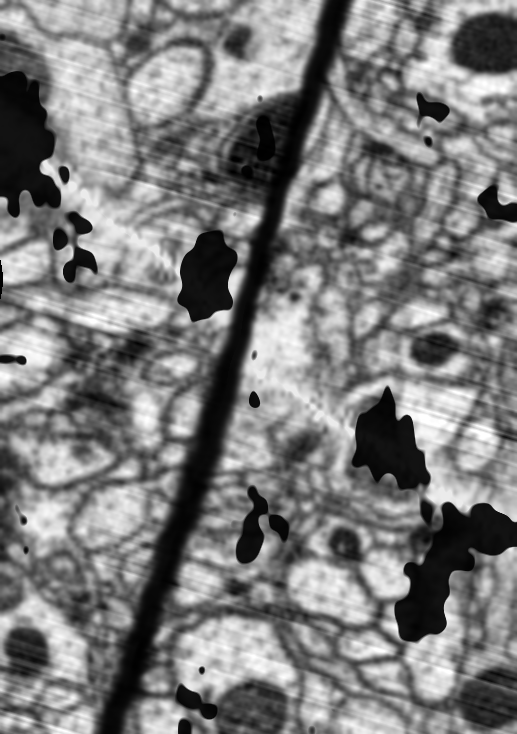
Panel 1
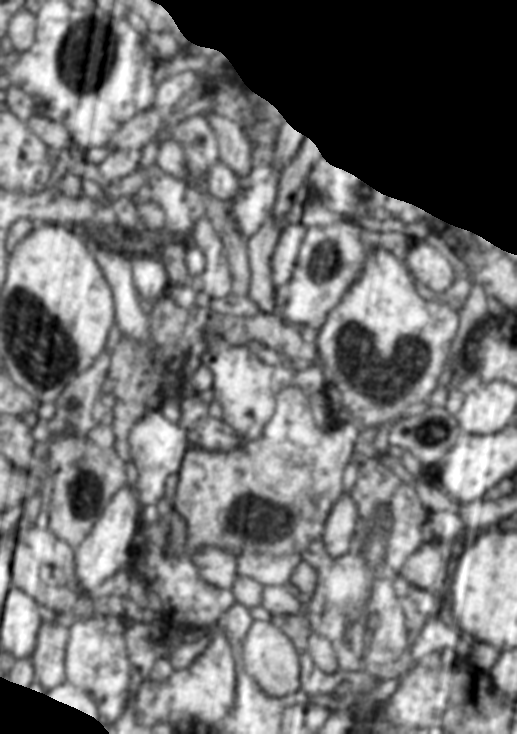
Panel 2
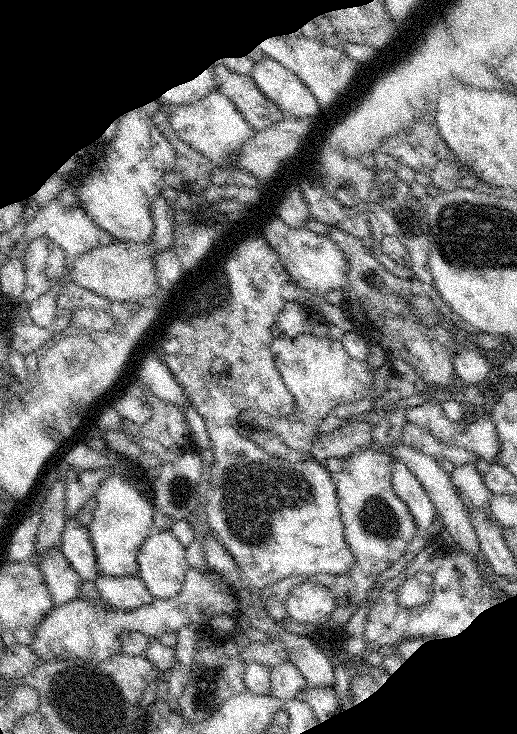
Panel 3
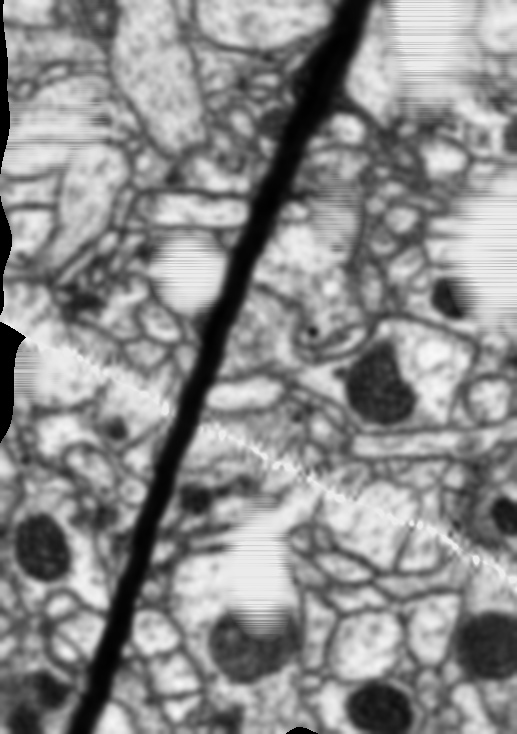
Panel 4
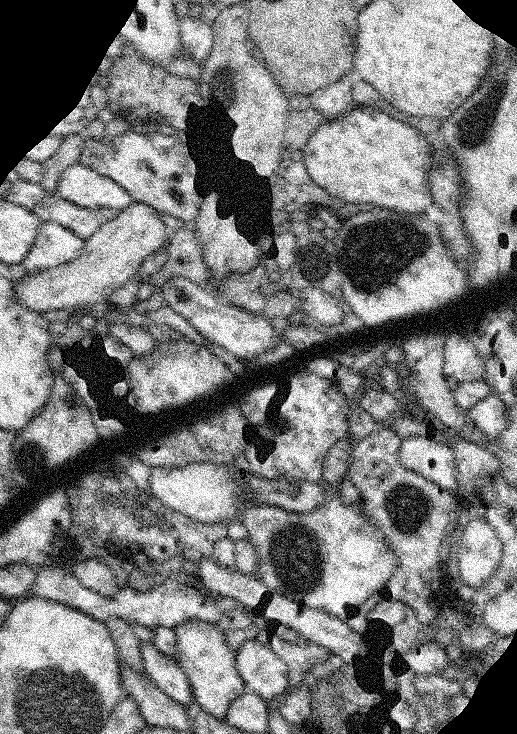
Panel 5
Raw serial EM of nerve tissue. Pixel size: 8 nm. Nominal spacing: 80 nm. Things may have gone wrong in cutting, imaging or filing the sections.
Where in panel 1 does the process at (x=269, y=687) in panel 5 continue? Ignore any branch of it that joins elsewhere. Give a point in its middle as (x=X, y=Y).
(x=388, y=577)

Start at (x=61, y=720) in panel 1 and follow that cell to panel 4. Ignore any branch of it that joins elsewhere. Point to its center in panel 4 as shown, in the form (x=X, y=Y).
(x=87, y=630)

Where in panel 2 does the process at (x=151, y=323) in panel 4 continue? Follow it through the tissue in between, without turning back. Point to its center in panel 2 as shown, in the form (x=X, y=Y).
(x=217, y=566)

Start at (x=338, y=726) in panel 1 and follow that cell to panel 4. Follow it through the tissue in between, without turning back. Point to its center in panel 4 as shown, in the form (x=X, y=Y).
(x=367, y=645)

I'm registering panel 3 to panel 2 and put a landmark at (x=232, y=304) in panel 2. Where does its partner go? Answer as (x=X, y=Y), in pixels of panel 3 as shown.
(x=401, y=417)

